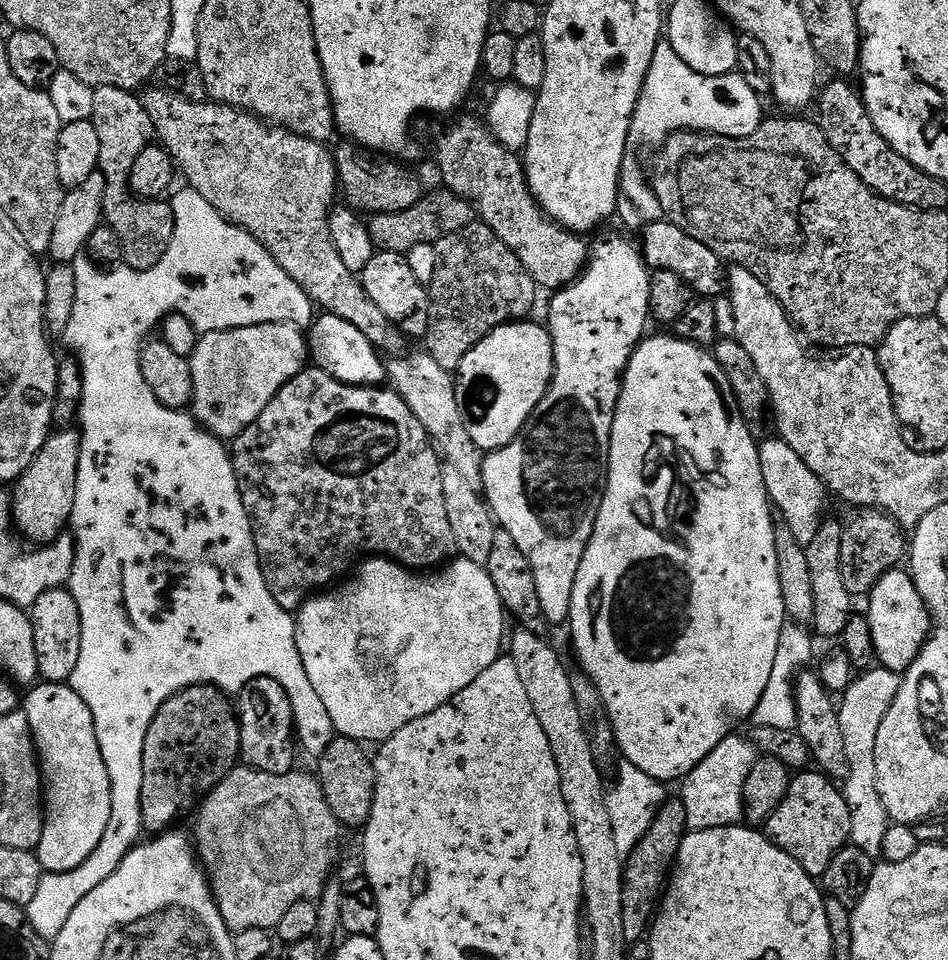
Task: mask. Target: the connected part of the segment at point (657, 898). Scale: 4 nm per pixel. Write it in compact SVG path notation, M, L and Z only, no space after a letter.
M678 798L665 799L658 810L650 830L638 846L624 860L622 878L622 934L626 934L629 944L645 939L649 935L650 925L658 911L662 899L662 889L670 879L678 850L682 846L688 823L684 804Z

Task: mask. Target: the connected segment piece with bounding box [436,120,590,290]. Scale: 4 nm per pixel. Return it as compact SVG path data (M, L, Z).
M460 120L448 128L436 144L436 164L440 167L443 187L455 196L471 201L477 217L522 262L530 278L541 289L559 290L571 284L584 271L590 259L590 244L577 233L548 219L530 194L521 157L503 148L492 136L487 123Z

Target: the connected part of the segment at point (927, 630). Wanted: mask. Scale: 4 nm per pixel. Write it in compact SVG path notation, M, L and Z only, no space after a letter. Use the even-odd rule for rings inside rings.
M897 566L885 573L866 596L866 617L873 636L875 659L879 667L897 674L907 672L914 658L918 658L920 648L932 635L932 613L926 602L922 602L911 575L902 569L903 567Z

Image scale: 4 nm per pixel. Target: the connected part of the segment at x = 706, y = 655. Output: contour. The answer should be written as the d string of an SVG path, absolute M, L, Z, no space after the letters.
M675 334L650 336L641 339L640 343L636 345L636 350L630 358L620 386L620 397L616 403L616 417L614 418L612 441L610 442L608 485L604 491L602 506L598 510L598 518L594 522L594 534L590 534L590 542L586 546L586 554L582 554L582 566L578 566L568 624L570 629L572 628L572 644L576 647L576 656L580 659L579 667L594 682L598 694L602 694L602 702L608 711L608 720L611 722L612 729L616 735L616 746L619 755L627 763L638 766L638 770L642 770L642 774L650 774L650 778L661 782L669 782L668 780L680 782L683 781L685 776L690 774L690 770L694 770L694 766L698 766L698 762L702 762L702 758L706 758L706 754L710 754L710 750L714 750L714 746L718 746L718 742L722 742L726 737L733 735L739 729L736 727L743 720L745 722L751 721L755 707L758 706L758 702L762 699L762 694L766 691L766 686L769 685L770 674L773 673L774 658L777 657L778 638L786 623L786 617L784 615L784 603L782 602L782 586L778 582L778 554L774 550L774 530L776 529L774 519L772 520L772 516L774 517L774 505L768 499L766 482L762 482L758 441L750 434L750 430L746 430L746 422L742 422L742 414L738 410L738 402L726 382L726 374L722 374L722 366L718 366L715 355L709 349L701 348L698 344L691 344L689 340L680 340Z

